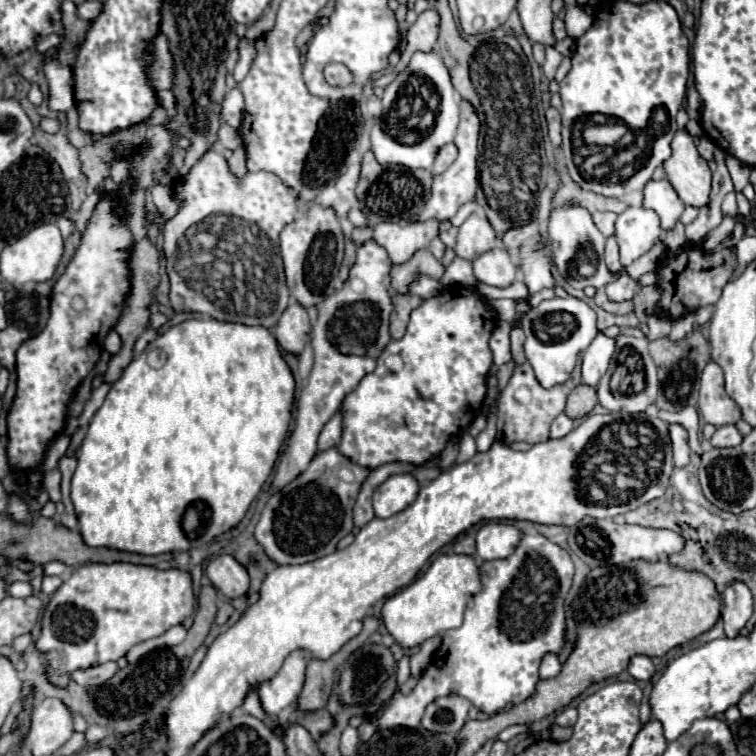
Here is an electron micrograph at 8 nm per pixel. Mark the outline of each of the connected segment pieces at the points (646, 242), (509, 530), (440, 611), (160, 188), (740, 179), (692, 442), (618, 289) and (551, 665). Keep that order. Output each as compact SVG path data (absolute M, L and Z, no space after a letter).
M629 206L617 218L615 236L619 242L621 264L629 266L639 256L647 254L657 242L661 242L663 230L655 210L647 210L643 206Z
M487 522L477 532L477 556L485 562L497 560L497 558L509 558L513 550L517 548L521 534L511 524L499 524L499 522Z
M441 554L431 566L409 586L387 598L381 608L383 624L401 648L415 648L425 640L461 626L463 612L473 594L481 590L479 570L471 556Z
M163 184L153 186L151 196L153 196L153 204L157 206L157 210L161 212L165 222L169 222L169 218L173 218L173 214L177 214L177 210L181 210L181 202L177 202L177 196Z
M727 156L727 168L729 168L729 174L733 178L735 192L741 192L749 184L749 166L747 164L741 164L733 156Z
M685 406L681 412L659 412L659 416L669 416L669 422L677 422L681 424L687 432L689 432L689 446L693 452L701 454L703 448L699 444L699 438L697 438L697 430L699 430L699 418L697 418L697 410L693 406Z
M621 276L619 280L611 282L607 288L605 288L605 294L611 302L625 302L625 300L631 300L633 294L637 290L637 284L629 278L629 276Z
M547 654L541 662L541 668L539 668L539 674L541 674L541 680L549 680L549 678L555 678L557 674L561 672L561 662L555 654Z

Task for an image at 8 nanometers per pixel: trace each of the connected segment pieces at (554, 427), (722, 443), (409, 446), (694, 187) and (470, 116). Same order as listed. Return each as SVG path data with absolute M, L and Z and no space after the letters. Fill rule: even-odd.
M559 414L553 424L551 424L551 438L563 438L573 430L573 420L567 418L565 414Z
M721 426L711 438L711 446L727 448L727 446L739 446L743 442L743 434L735 426Z
M447 286L439 296L425 300L419 308L411 312L411 322L401 340L391 340L377 360L377 368L365 374L359 386L349 392L341 404L343 414L343 434L337 450L351 462L363 468L379 468L387 462L405 462L413 466L423 466L443 452L451 438L461 436L471 424L477 410L481 410L487 392L487 374L491 368L489 336L495 328L495 312L483 300L477 298L475 288ZM387 356L399 356L403 360L401 372L391 372L385 366Z
M681 130L671 142L673 154L663 164L667 178L683 204L693 208L703 208L709 204L711 194L711 170L707 162L699 156L693 138Z
M461 102L461 120L459 120L459 130L455 136L455 146L459 148L459 156L457 160L447 168L447 172L437 174L433 178L433 186L431 186L431 196L425 204L425 210L421 210L421 220L451 220L457 210L475 198L475 192L479 188L479 172L477 172L477 156L479 156L479 148L477 148L477 140L479 140L479 132L481 132L481 120L477 118L477 110L473 110L473 106L469 106L469 102Z

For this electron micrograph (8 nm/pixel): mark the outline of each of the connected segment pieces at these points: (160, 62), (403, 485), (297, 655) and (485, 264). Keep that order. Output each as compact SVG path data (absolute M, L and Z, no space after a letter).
M159 34L153 42L155 62L149 70L149 80L155 90L171 90L173 88L173 54L169 54L169 40L165 34Z
M411 474L389 476L373 494L373 508L377 518L389 518L409 506L419 492L419 484Z
M303 650L293 652L283 662L281 670L269 680L259 686L259 698L263 702L263 710L269 716L277 716L283 708L295 704L303 680L305 680L305 666L307 666L307 654Z
M495 248L473 262L473 274L479 282L495 288L507 288L517 280L517 264L507 250Z

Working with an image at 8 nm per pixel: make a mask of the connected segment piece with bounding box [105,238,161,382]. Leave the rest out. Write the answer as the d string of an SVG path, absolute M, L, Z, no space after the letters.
M143 238L143 244L139 248L135 248L133 252L133 260L131 260L131 282L133 282L133 294L129 296L129 302L127 302L127 308L121 316L121 320L117 322L115 330L121 334L121 340L123 340L123 348L111 358L109 362L109 368L105 372L105 382L115 382L121 372L125 370L125 366L133 360L133 346L137 342L137 338L149 328L149 318L151 318L151 312L149 312L149 306L155 302L155 290L161 282L159 278L159 258L161 258L161 252L159 248L155 246L155 242L151 238Z

